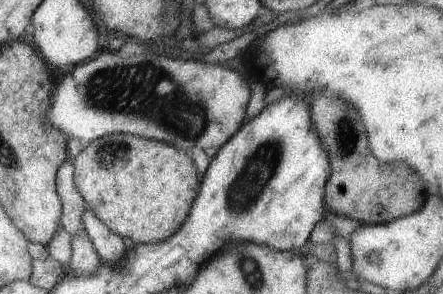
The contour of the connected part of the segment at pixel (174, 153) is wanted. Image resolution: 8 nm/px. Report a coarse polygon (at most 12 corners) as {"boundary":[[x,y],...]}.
{"boundary":[[105,134],[71,158],[78,194],[135,244],[198,194],[189,154]]}

